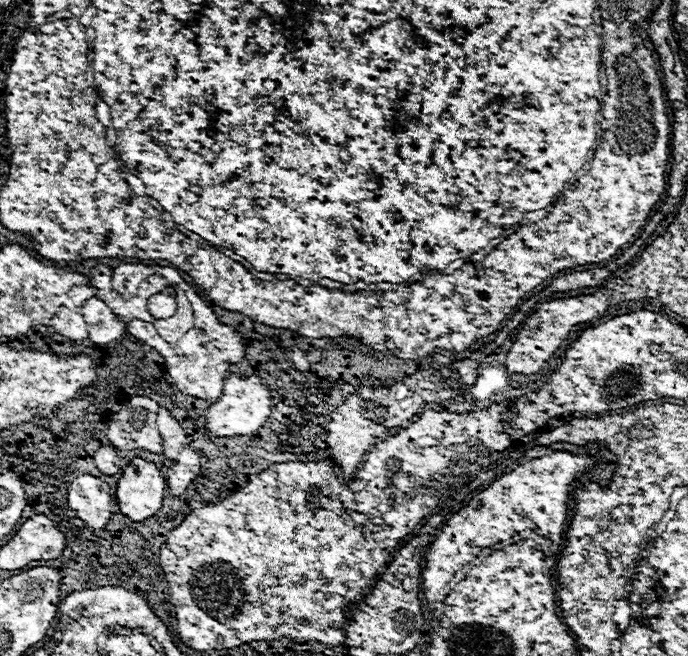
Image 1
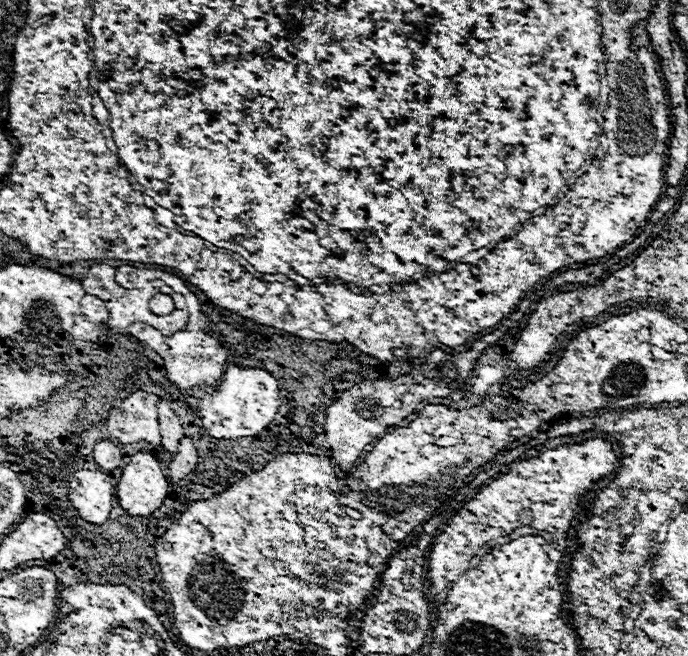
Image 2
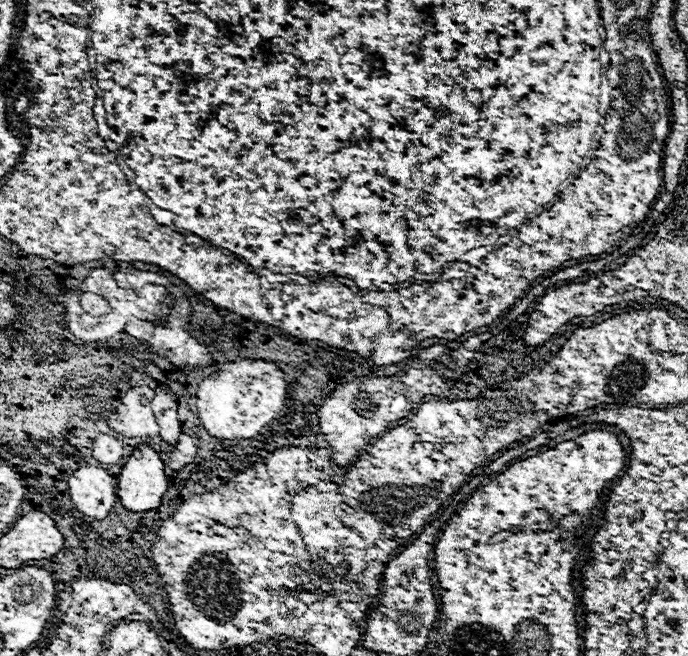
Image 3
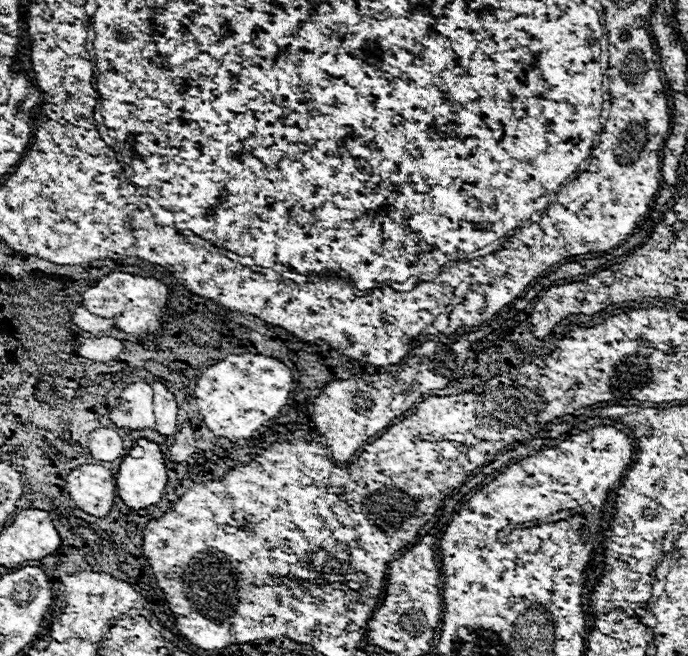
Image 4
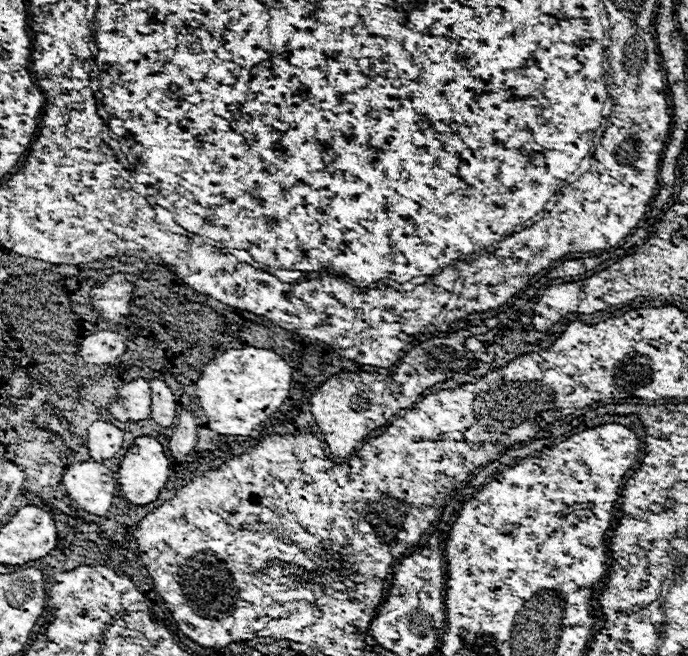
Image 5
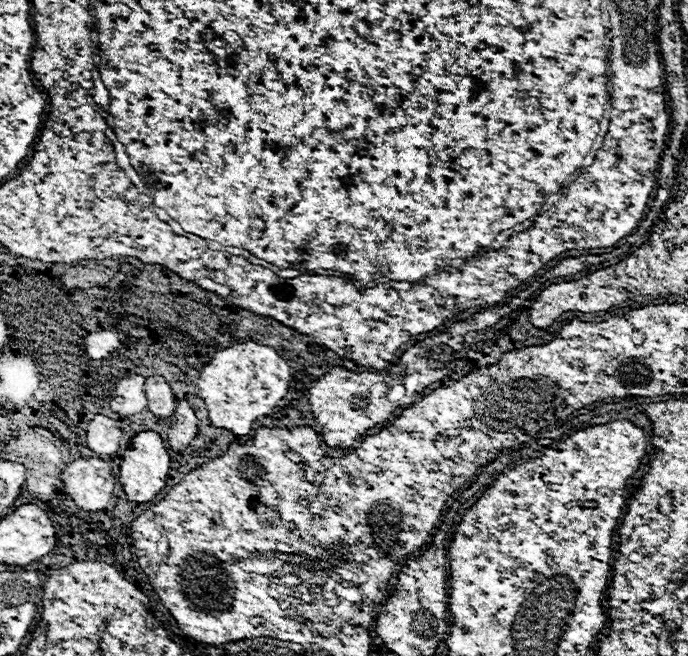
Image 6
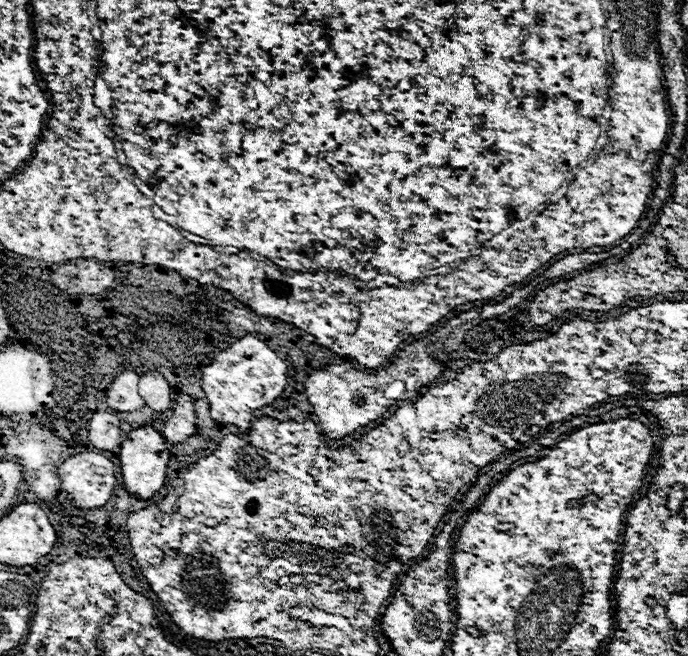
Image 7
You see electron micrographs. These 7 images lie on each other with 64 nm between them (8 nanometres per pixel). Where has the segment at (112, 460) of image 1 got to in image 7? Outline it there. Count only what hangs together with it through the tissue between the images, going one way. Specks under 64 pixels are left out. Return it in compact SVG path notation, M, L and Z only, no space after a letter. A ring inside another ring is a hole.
M96 412L88 422L90 446L98 450L112 452L122 444L122 430L118 428L118 418L108 412Z

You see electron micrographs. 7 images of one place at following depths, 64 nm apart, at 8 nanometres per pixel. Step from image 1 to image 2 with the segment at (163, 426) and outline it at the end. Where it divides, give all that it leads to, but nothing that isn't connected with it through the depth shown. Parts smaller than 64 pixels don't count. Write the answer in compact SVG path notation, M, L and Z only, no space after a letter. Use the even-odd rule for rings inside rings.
M162 398L158 400L158 424L160 424L160 434L162 434L162 446L166 452L176 454L180 440L184 438L184 430L174 414L174 410L170 408L168 402L164 402Z

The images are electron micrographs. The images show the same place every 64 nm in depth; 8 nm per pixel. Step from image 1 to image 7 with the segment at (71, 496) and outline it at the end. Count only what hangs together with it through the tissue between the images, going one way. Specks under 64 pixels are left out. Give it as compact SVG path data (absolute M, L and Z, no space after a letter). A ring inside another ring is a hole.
M84 452L68 458L60 468L58 476L64 490L80 508L102 508L116 484L114 462L96 452Z

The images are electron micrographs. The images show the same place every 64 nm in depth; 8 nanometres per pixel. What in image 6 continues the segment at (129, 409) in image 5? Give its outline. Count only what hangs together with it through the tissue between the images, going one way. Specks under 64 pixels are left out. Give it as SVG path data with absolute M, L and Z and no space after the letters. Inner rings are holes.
M130 374L122 378L112 392L110 408L120 416L134 416L148 410L148 398L144 394L146 378L138 374Z

